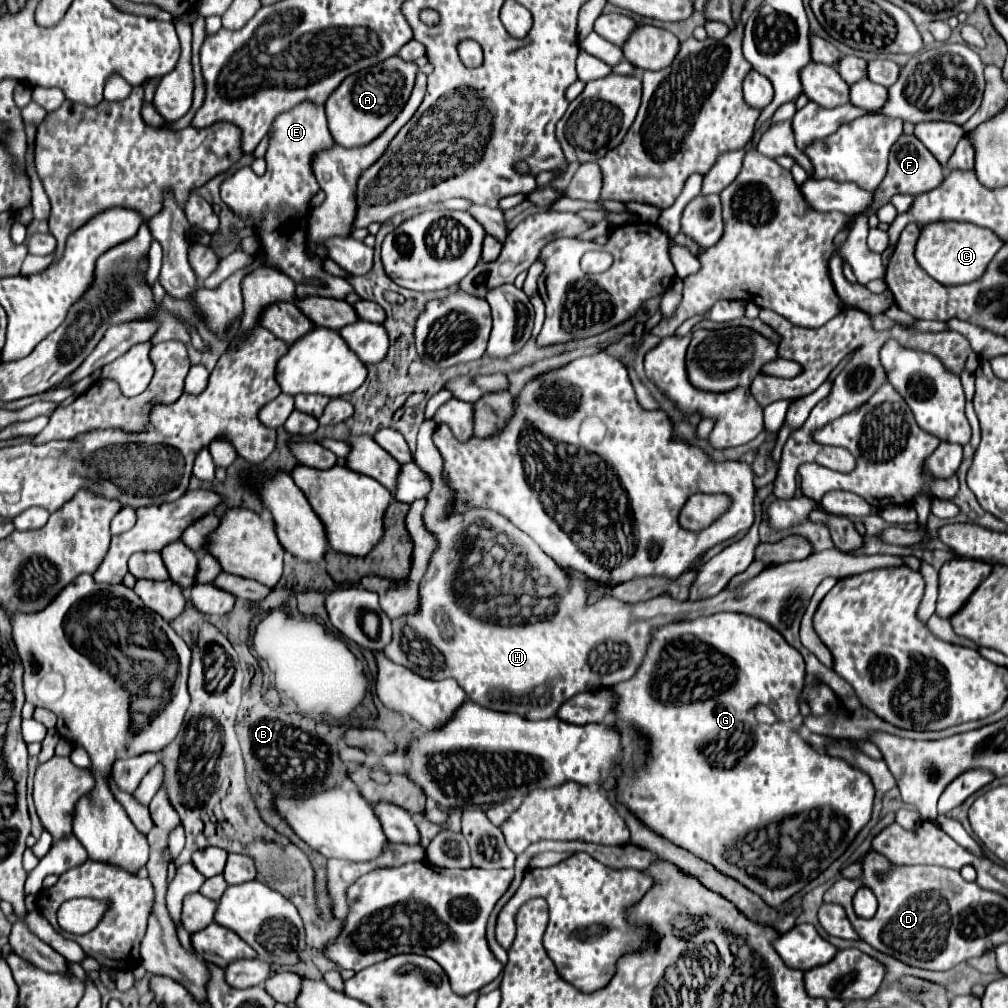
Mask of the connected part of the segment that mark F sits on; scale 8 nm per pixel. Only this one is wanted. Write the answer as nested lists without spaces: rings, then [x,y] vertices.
[[[901,134],[899,140],[893,144],[891,154],[889,154],[889,170],[885,180],[879,184],[877,192],[875,192],[875,206],[871,206],[871,210],[863,210],[865,216],[875,214],[879,206],[887,204],[895,194],[923,194],[929,192],[933,188],[937,188],[943,182],[943,166],[939,162],[935,162],[935,158],[931,158],[931,152],[915,138],[915,136],[907,136]]]

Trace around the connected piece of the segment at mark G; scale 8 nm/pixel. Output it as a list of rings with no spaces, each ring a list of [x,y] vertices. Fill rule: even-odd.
[[[719,612],[655,630],[635,678],[613,686],[619,694],[617,718],[621,720],[615,726],[619,730],[635,726],[651,740],[649,764],[629,778],[617,778],[619,798],[625,802],[627,810],[637,814],[653,832],[739,880],[773,908],[779,908],[793,894],[803,890],[847,850],[853,838],[871,820],[875,798],[871,778],[867,778],[863,770],[847,766],[843,758],[831,758],[829,754],[813,750],[811,744],[799,736],[797,729],[804,723],[799,710],[803,688],[803,656],[767,622],[739,612]],[[759,705],[771,708],[777,719],[775,724],[761,724],[755,718],[755,708]]]

